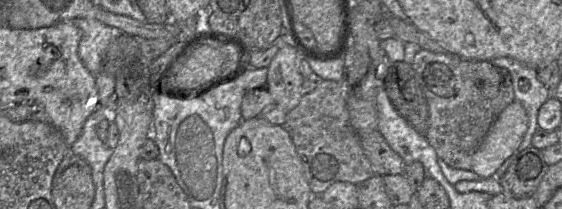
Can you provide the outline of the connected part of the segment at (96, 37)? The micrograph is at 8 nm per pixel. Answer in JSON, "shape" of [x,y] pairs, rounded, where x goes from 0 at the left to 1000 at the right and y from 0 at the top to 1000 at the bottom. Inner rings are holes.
{"shape":[[[155,86],[126,96],[144,148],[139,258],[153,330],[165,359],[181,340],[181,292],[198,196],[217,148],[178,100]]]}

